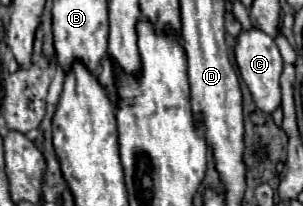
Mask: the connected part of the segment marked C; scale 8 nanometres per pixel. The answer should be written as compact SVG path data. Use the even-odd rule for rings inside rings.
M242 31L236 37L236 47L234 47L234 57L236 57L236 66L238 67L241 80L248 85L254 103L258 109L264 113L272 113L280 105L280 73L282 73L282 57L280 51L270 35L264 31Z

